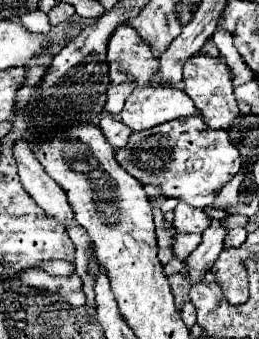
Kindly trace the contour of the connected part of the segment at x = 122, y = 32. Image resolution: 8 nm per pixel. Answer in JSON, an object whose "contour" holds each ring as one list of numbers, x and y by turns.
{"contour":[[120,24,108,40,108,66,114,84,132,78,138,86,146,86,158,70,158,58,150,52,148,44,140,40,134,28]]}

